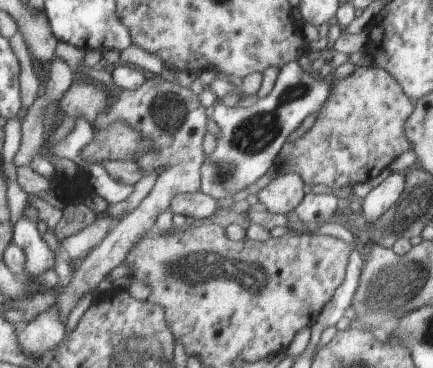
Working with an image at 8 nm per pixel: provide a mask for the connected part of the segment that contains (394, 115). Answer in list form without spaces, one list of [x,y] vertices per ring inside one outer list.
[[[374,65],[370,66],[356,66],[354,69],[354,73],[350,75],[350,77],[346,77],[344,81],[338,81],[336,83],[336,87],[332,89],[332,93],[330,93],[330,97],[326,99],[326,103],[324,103],[324,107],[320,109],[318,116],[316,117],[316,121],[314,125],[300,138],[286,141],[278,155],[275,157],[275,165],[277,171],[280,174],[287,173],[297,173],[303,179],[303,182],[310,187],[324,185],[324,187],[353,187],[356,183],[364,183],[370,179],[374,179],[377,177],[384,168],[387,168],[396,157],[404,153],[404,151],[408,151],[410,149],[410,141],[408,141],[408,137],[406,137],[406,133],[404,133],[404,125],[406,125],[406,119],[410,117],[412,111],[414,111],[415,104],[411,99],[408,99],[408,96],[404,93],[402,86],[386,71],[386,69],[380,69],[380,67],[376,67]]]

